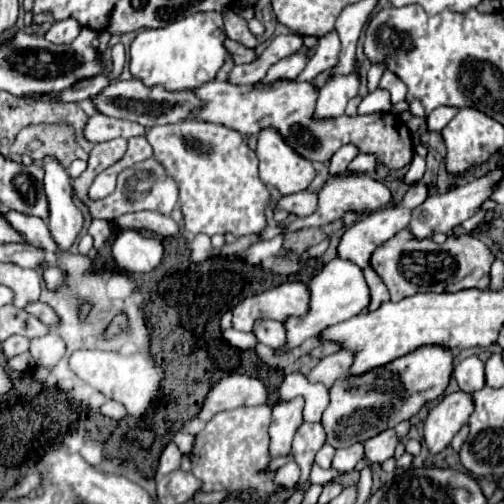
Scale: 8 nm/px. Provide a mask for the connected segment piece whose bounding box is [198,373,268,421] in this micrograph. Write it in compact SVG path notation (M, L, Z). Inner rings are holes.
M228 375L220 379L208 393L198 417L208 421L216 413L240 405L262 405L268 401L268 389L260 379L248 375Z

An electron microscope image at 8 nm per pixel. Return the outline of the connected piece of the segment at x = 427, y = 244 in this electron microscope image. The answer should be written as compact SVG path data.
M402 229L400 233L396 233L388 243L384 243L380 249L374 251L372 255L372 267L374 271L386 281L386 287L392 295L392 301L400 301L408 295L414 293L426 293L426 291L434 291L434 293L442 293L442 291L460 291L460 289L470 289L470 287L478 287L478 289L486 289L490 285L490 265L496 259L494 251L480 241L476 235L464 233L464 235L450 235L442 245L434 243L432 239L420 239L416 241L416 237L412 237L412 233L408 233L408 229Z

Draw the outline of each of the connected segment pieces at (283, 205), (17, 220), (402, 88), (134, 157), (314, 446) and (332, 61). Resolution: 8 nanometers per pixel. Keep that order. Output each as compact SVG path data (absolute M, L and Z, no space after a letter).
M300 191L294 195L286 195L276 203L276 211L286 211L290 215L298 215L298 217L306 217L316 209L318 203L318 195L308 193L308 191Z
M8 211L4 217L10 221L10 225L14 229L18 229L20 233L24 233L26 239L32 245L36 245L36 247L40 247L44 251L50 251L50 253L58 251L58 245L52 239L52 235L50 235L48 225L46 225L44 219L32 217L32 215L24 215L24 213L16 213L16 211Z
M386 71L386 73L382 75L382 79L380 79L380 87L390 91L390 95L392 95L392 103L404 101L404 97L406 97L406 85L404 85L404 81L400 81L392 71Z
M130 137L128 139L128 151L122 157L124 159L124 167L132 167L144 159L148 159L152 155L152 147L148 145L146 137Z
M302 423L300 429L296 431L294 443L292 443L292 457L302 469L300 483L308 481L310 467L314 463L314 455L324 443L326 443L326 433L320 423Z
M332 29L330 33L326 33L320 43L318 43L318 49L316 53L312 55L310 63L306 65L306 69L298 75L296 81L310 81L314 79L316 75L328 71L328 69L334 69L336 67L336 61L338 61L338 55L340 55L340 37L336 33L336 29Z

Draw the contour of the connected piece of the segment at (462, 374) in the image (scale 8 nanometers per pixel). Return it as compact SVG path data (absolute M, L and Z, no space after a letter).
M466 357L464 361L460 361L454 371L452 377L458 381L458 387L466 393L474 393L478 389L482 389L484 383L484 361L480 361L478 357Z

